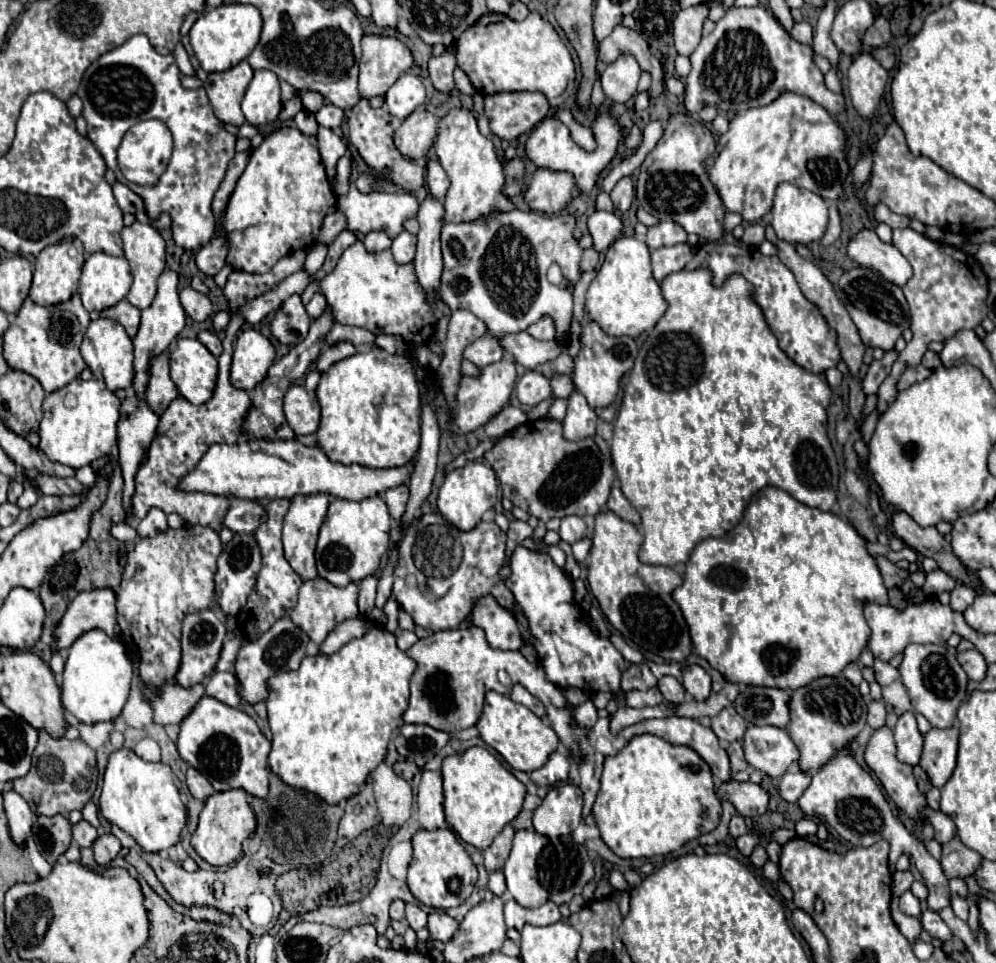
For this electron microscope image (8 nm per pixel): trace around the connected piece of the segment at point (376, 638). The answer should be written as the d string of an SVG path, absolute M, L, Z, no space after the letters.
M372 624L368 634L354 638L332 656L306 656L296 672L284 672L270 678L270 696L266 700L268 722L274 734L268 758L270 770L288 786L318 794L328 804L338 804L358 792L368 774L384 760L392 732L398 730L402 714L408 708L408 682L416 662L396 646L396 636L382 626Z

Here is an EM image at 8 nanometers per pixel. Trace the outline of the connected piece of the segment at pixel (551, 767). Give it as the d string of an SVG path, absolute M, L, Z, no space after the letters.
M558 748L542 768L530 774L530 778L536 786L554 786L558 782L568 780L568 770L570 770L570 758L564 748Z

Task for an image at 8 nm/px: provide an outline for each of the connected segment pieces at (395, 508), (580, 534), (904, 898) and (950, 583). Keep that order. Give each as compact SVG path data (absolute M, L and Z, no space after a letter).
M400 484L396 488L390 488L384 492L384 500L386 500L386 506L388 506L388 512L390 516L398 522L402 518L402 514L406 512L406 502L408 502L408 484Z
M566 516L566 518L562 518L560 530L558 530L560 538L564 542L568 542L568 544L574 544L574 542L582 540L586 536L586 532L588 532L588 526L586 526L584 518L580 518L580 516Z
M904 892L904 894L900 896L900 904L898 904L898 908L900 908L900 912L906 914L906 916L914 916L914 918L918 918L918 916L922 914L920 900L918 900L912 892Z
M939 568L926 573L926 580L922 591L927 596L939 596L943 592L951 592L956 586L956 582L948 574Z

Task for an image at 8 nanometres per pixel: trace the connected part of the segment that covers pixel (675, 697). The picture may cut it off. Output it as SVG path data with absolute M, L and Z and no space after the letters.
M664 676L662 680L658 680L658 690L662 692L664 700L672 702L672 704L680 704L686 698L686 692L684 692L682 684L674 676Z

